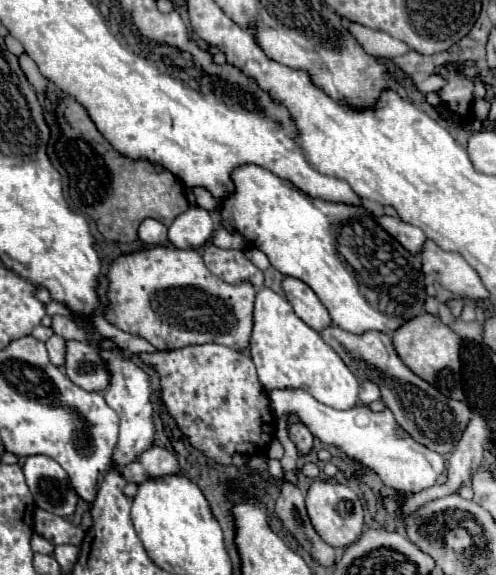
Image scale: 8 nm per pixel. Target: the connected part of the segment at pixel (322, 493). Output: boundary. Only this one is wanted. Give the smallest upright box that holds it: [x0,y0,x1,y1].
[306,481,364,547]

